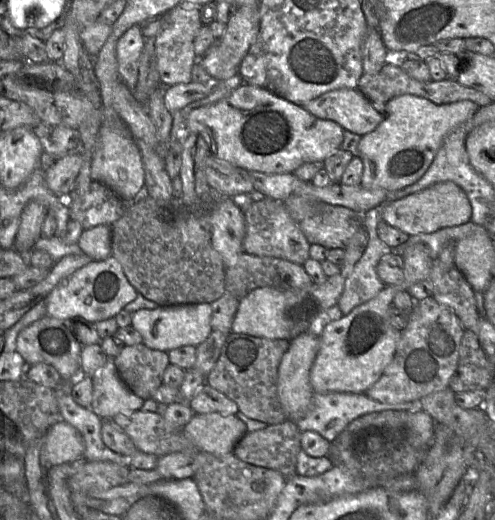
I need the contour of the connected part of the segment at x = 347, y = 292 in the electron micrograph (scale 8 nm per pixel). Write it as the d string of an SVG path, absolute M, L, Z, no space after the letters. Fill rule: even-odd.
M378 205L363 214L363 228L367 232L368 243L354 270L346 278L337 303L343 316L375 298L386 286L376 271L380 259L392 252L392 249L380 240L377 233L378 225L382 221L383 206Z

